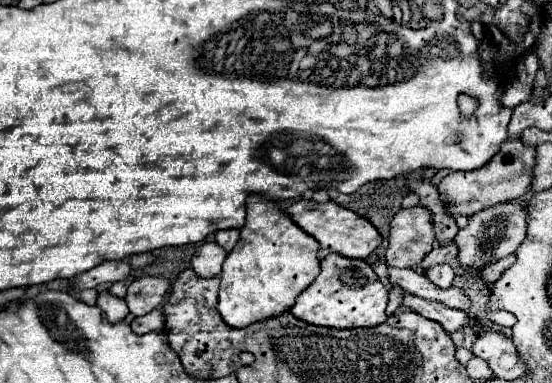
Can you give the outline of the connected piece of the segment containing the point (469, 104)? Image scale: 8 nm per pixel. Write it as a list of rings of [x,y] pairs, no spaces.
[[[461,94],[458,97],[458,105],[463,116],[467,117],[474,113],[478,106],[478,102],[473,97],[466,94]]]

